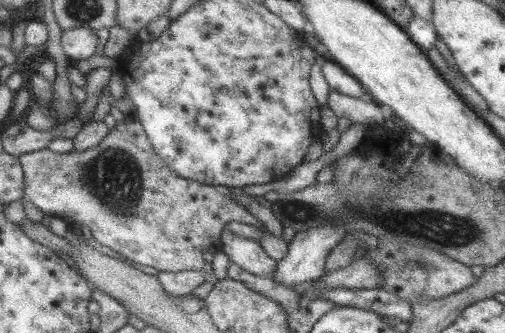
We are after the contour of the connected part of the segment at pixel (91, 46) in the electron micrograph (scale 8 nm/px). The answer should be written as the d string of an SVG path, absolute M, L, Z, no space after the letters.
M87 26L72 27L63 30L60 35L60 44L69 60L79 61L95 54L97 36L95 31Z

